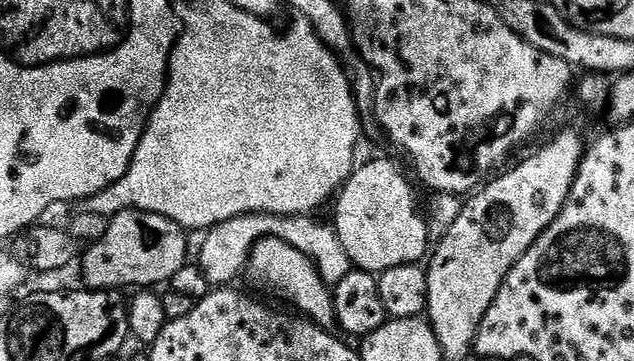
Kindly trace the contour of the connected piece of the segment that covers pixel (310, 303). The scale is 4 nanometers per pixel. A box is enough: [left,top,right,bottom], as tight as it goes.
[247,237,336,329]

